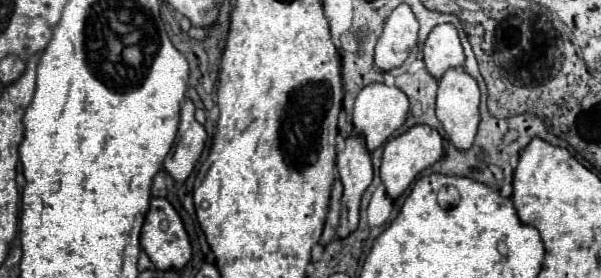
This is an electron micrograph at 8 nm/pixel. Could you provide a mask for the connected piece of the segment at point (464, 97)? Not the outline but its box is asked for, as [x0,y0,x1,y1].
[435,67,479,149]

